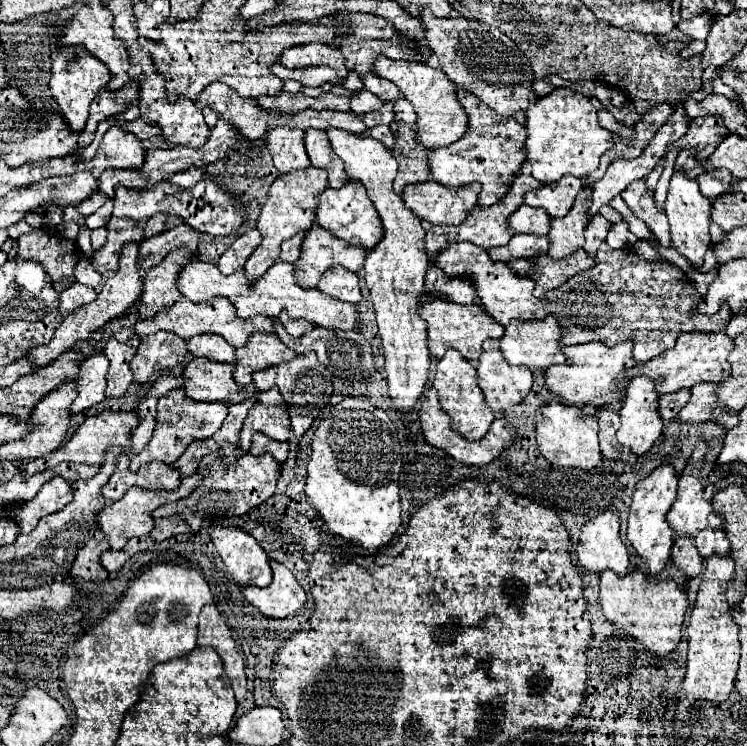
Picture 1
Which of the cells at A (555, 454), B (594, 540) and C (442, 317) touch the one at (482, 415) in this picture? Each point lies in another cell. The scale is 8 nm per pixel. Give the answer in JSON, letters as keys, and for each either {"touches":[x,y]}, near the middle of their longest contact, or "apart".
{"A":"apart","B":"apart","C":{"touches":[459,353]}}

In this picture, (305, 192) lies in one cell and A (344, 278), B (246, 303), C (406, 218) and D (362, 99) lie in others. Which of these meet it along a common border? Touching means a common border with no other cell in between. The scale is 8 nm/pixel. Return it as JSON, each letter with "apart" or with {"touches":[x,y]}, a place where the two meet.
{"A":"apart","B":{"touches":[260,275]},"C":"apart","D":"apart"}

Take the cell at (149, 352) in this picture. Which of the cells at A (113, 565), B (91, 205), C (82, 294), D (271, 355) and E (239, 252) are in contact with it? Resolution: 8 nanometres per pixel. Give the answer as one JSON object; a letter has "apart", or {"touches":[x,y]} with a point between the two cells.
{"A":"apart","B":"apart","C":"apart","D":"apart","E":"apart"}

